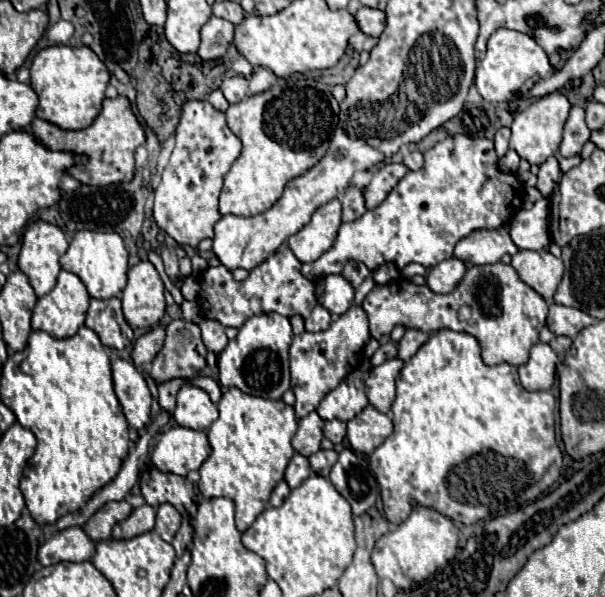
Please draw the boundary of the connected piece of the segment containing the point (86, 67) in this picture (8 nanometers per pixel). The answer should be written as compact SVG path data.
M52 45L42 49L30 67L30 75L32 75L32 89L38 93L38 109L36 109L36 117L50 121L54 125L58 125L60 129L86 129L102 111L102 99L106 93L106 87L110 83L110 71L106 69L106 65L98 59L98 55L90 49L90 47L66 47L66 45Z

